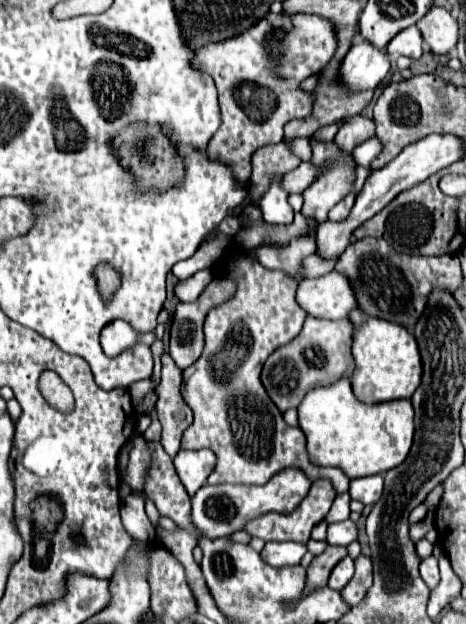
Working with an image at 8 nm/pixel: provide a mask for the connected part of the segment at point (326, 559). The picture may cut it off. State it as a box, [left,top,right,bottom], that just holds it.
[305,545,347,593]

